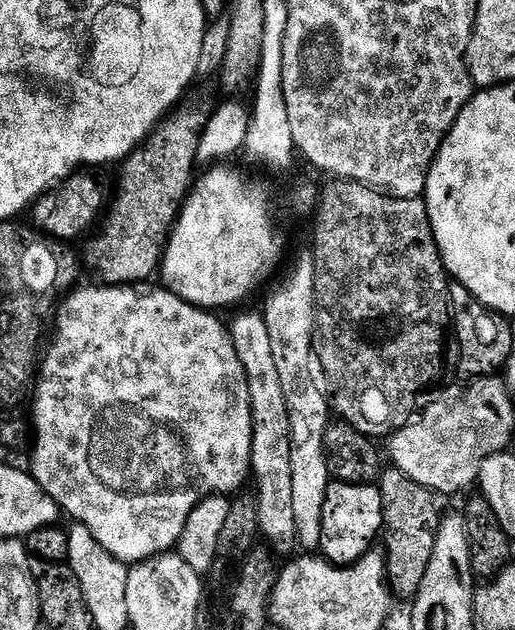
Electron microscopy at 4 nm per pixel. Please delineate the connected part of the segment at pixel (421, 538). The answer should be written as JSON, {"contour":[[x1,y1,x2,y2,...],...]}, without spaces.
{"contour":[[399,469,389,471,379,481,381,499,385,509,384,537,389,537,387,545,387,580,394,595,416,595,423,584,427,564,431,564,431,552,435,552,437,528,441,524,442,511,437,511,438,499,433,491,423,484,415,484]]}

